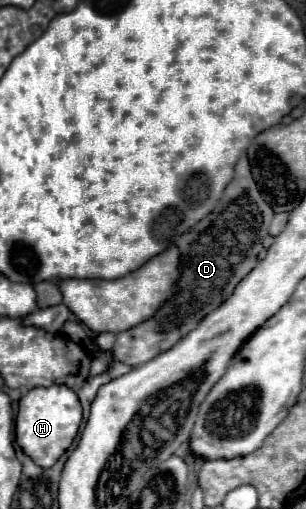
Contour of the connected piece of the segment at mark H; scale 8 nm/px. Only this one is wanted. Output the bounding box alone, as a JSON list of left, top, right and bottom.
[16,385,82,467]

